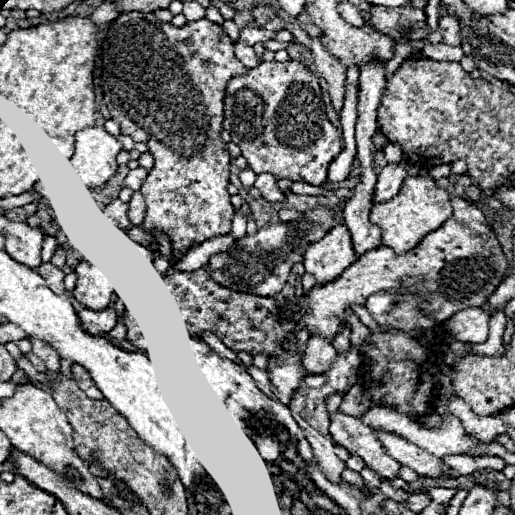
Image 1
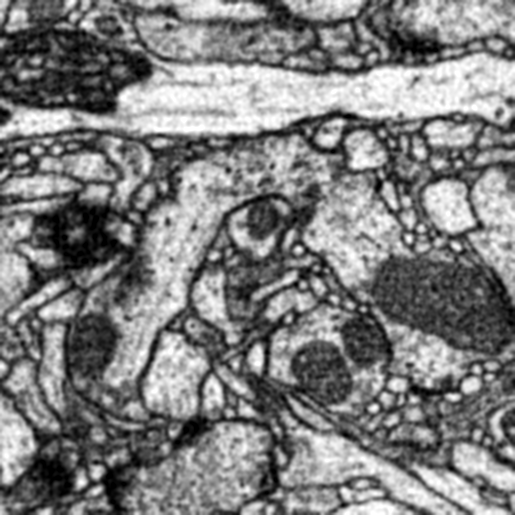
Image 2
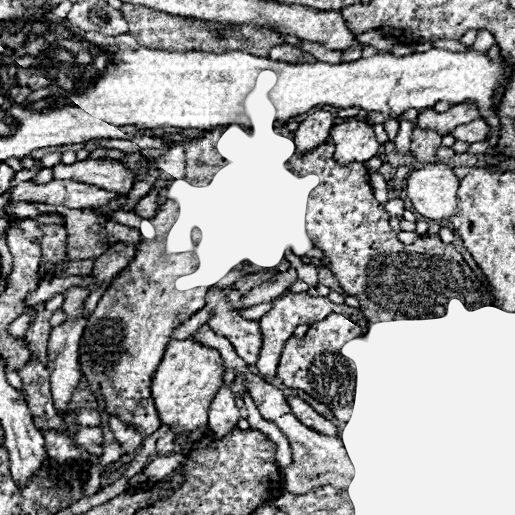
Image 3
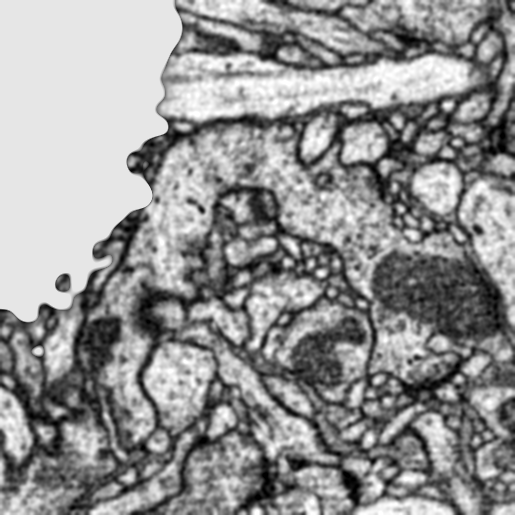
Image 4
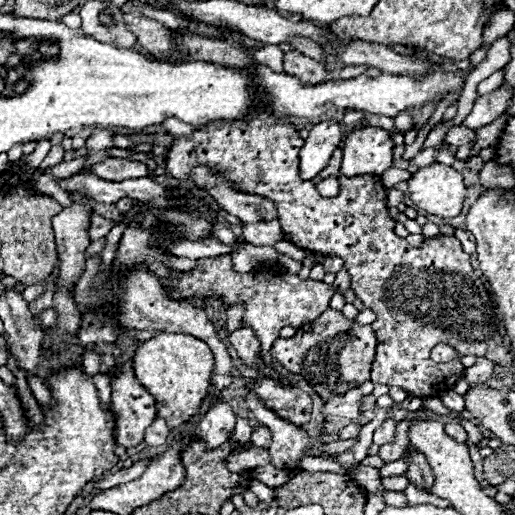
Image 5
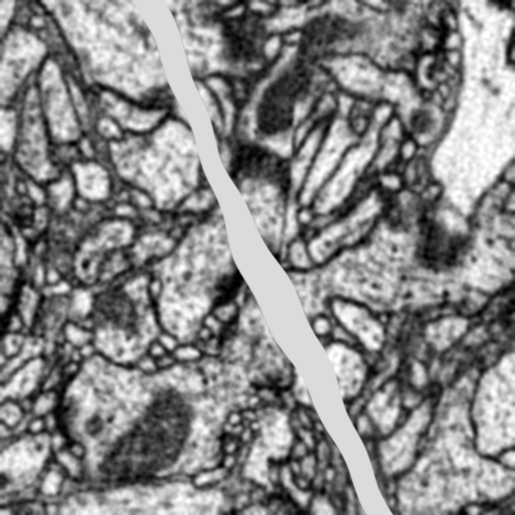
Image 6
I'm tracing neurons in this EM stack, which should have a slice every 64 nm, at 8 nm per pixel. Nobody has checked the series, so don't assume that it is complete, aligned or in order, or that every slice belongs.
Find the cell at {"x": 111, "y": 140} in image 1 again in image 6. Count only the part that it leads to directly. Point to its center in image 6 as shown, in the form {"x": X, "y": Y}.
{"x": 271, "y": 436}

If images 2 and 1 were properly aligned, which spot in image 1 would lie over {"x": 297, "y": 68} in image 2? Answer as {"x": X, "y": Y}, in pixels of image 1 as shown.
{"x": 94, "y": 385}

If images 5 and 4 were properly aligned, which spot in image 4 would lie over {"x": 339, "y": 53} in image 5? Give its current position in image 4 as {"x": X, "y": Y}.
{"x": 335, "y": 45}

